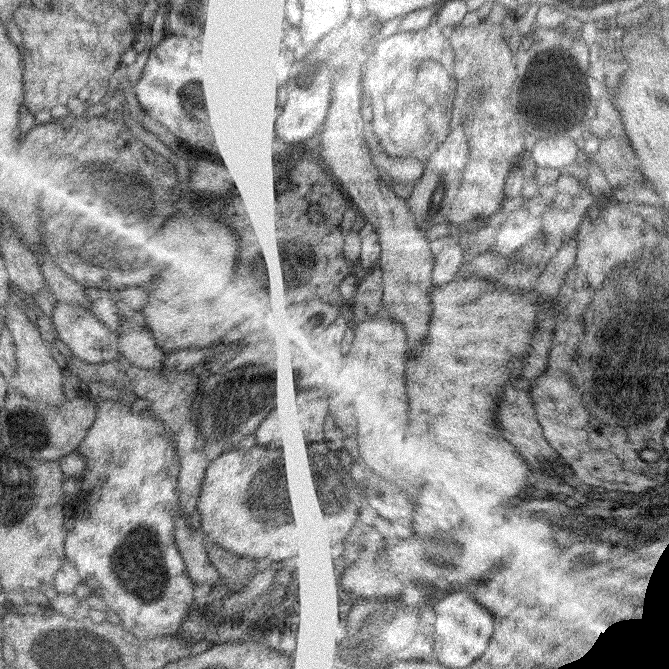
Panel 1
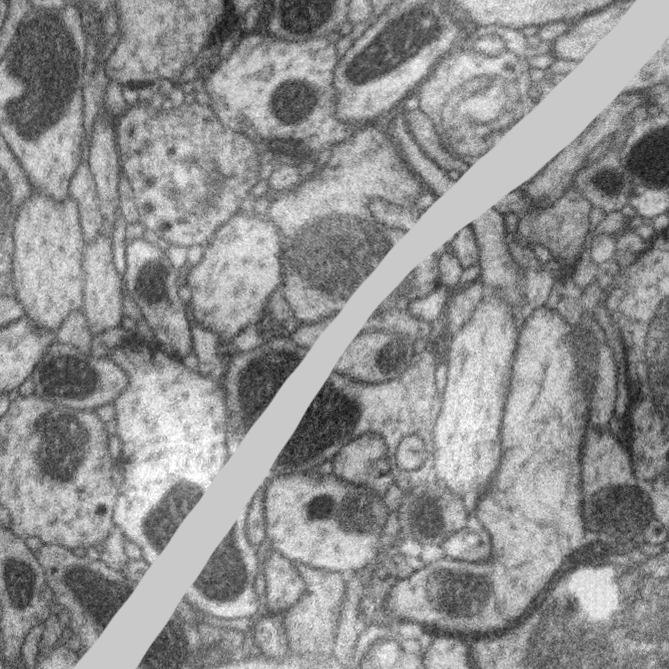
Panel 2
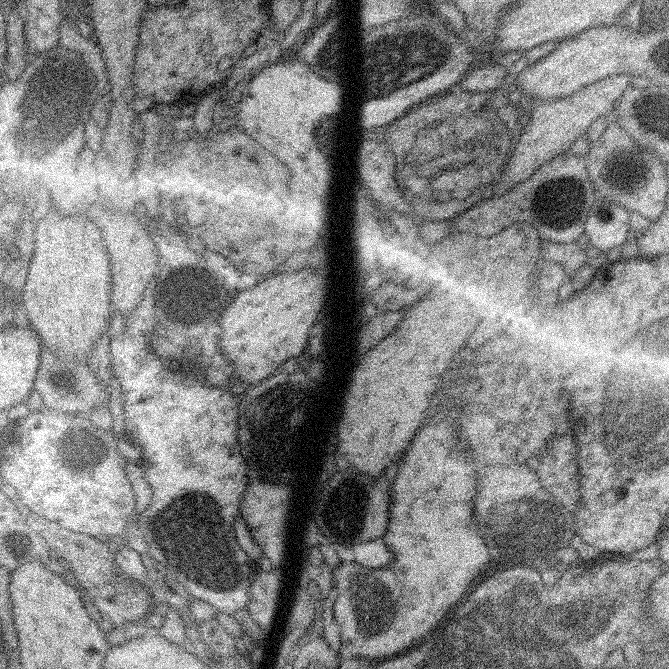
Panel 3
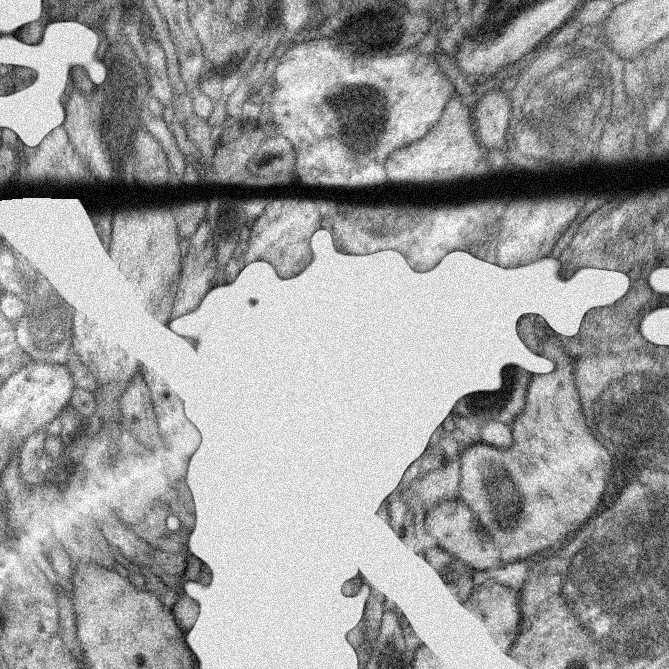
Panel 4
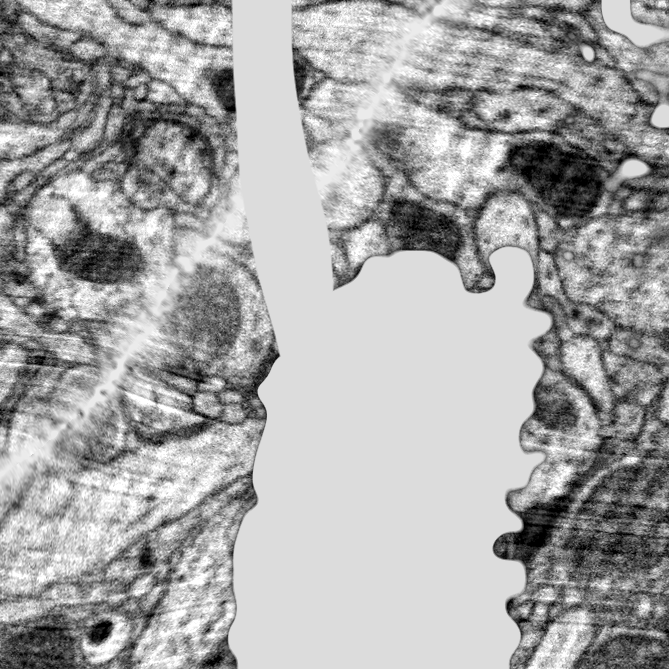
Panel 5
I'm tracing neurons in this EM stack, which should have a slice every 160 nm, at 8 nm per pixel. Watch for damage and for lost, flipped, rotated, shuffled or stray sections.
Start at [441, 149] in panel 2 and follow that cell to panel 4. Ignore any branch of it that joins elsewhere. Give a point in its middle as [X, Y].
[493, 114]

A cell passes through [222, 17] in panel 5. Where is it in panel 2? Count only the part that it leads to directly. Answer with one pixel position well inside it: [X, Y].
[35, 96]

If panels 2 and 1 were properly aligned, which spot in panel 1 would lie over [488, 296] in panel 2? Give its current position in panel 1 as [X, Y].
[388, 280]

